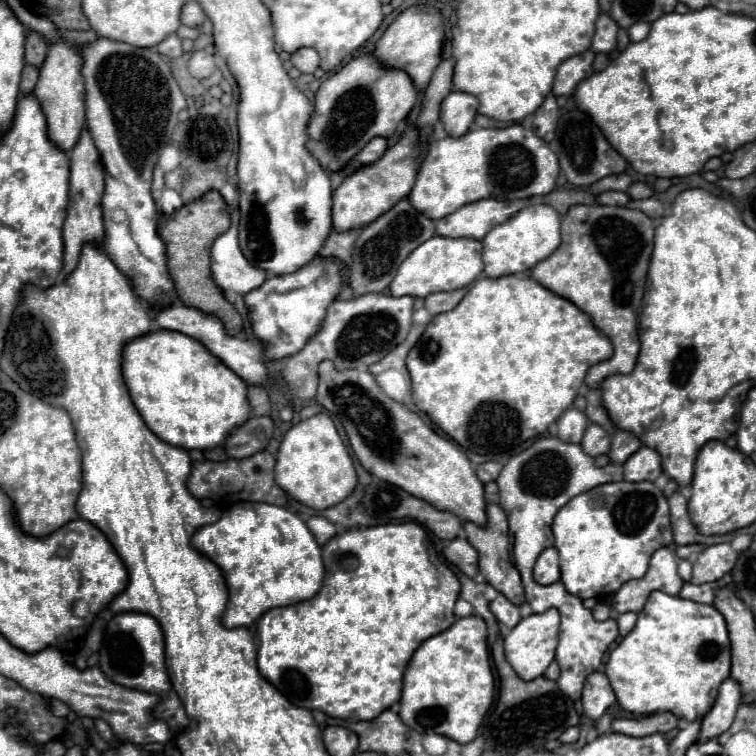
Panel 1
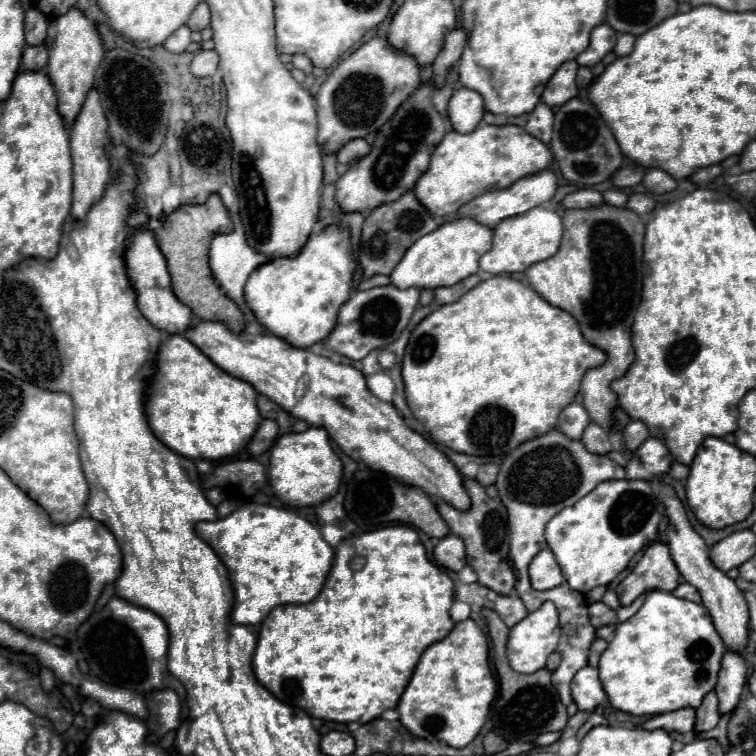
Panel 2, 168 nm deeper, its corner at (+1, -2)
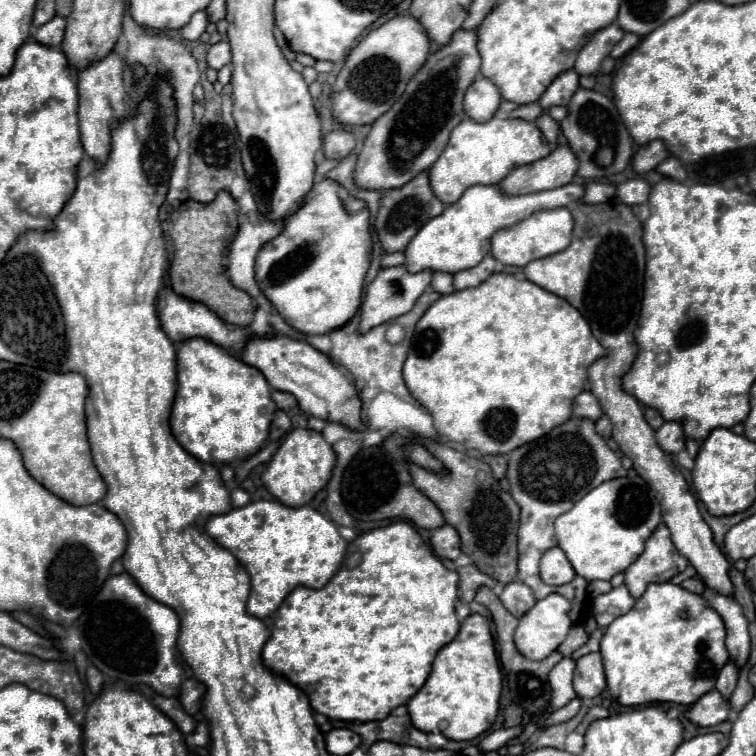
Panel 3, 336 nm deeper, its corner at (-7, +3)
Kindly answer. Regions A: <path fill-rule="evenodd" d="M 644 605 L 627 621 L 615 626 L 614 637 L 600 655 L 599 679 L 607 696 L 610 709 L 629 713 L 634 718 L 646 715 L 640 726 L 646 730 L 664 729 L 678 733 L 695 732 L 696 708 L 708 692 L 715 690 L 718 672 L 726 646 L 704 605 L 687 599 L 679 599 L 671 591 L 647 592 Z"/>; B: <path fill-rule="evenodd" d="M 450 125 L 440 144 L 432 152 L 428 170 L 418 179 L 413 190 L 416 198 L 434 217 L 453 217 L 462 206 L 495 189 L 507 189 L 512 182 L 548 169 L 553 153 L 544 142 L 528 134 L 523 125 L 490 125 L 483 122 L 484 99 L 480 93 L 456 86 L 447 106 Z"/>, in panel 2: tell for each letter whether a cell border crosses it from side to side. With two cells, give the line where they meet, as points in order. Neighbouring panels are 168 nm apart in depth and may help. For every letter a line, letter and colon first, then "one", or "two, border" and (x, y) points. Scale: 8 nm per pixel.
A: two, border (694, 710), (691, 706), (686, 706), (646, 718)
B: two, border (482, 122), (469, 132), (463, 133), (450, 129)

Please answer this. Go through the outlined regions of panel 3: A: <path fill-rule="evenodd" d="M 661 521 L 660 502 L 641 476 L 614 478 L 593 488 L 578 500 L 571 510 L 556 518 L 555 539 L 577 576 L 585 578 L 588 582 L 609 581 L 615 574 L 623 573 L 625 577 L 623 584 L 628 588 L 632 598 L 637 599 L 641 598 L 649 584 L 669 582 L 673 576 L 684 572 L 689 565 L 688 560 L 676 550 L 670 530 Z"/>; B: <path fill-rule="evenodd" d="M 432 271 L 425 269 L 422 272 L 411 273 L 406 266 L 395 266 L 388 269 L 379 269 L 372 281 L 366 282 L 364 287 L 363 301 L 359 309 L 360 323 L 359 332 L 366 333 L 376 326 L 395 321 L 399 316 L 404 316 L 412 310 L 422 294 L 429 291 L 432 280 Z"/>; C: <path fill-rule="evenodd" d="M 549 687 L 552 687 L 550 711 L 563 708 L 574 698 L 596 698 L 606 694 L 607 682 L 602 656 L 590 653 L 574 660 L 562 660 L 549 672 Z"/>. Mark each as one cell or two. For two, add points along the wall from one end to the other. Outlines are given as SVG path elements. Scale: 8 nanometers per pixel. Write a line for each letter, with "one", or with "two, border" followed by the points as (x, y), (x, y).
A: two, border (661, 523), (651, 533), (644, 544), (644, 548), (623, 573)
B: one
C: two, border (576, 660), (572, 687), (577, 696)

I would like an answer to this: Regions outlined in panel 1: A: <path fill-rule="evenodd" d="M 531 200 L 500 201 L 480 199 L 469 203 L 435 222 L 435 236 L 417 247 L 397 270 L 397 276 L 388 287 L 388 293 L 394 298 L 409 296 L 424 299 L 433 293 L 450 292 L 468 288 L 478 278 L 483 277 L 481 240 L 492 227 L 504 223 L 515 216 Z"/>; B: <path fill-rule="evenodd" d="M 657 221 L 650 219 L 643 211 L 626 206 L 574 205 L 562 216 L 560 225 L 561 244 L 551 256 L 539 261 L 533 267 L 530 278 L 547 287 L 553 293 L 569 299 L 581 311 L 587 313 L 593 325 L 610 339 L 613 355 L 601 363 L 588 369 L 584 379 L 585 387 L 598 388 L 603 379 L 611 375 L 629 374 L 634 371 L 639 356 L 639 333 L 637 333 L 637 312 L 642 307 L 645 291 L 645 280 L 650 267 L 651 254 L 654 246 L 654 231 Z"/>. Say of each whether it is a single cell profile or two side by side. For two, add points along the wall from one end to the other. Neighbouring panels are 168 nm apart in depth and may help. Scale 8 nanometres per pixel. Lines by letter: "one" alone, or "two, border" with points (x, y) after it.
A: two, border (435, 235), (449, 238), (474, 238), (480, 241)
B: one

